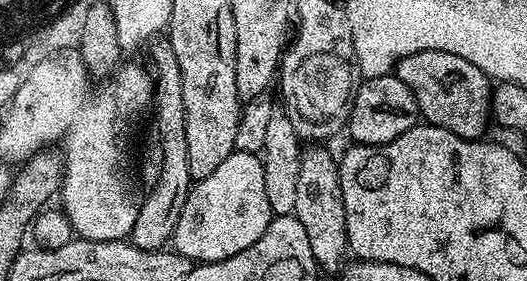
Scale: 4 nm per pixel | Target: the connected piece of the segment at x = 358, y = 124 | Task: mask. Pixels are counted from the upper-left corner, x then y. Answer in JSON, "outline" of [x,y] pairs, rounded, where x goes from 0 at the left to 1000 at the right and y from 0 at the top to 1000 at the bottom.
{"outline":[[[750,260],[725,274],[691,281],[668,342],[668,381],[660,391],[658,477],[668,477],[666,505],[687,523],[715,523],[727,509],[763,488],[780,452],[799,434],[793,359],[778,317]]]}

